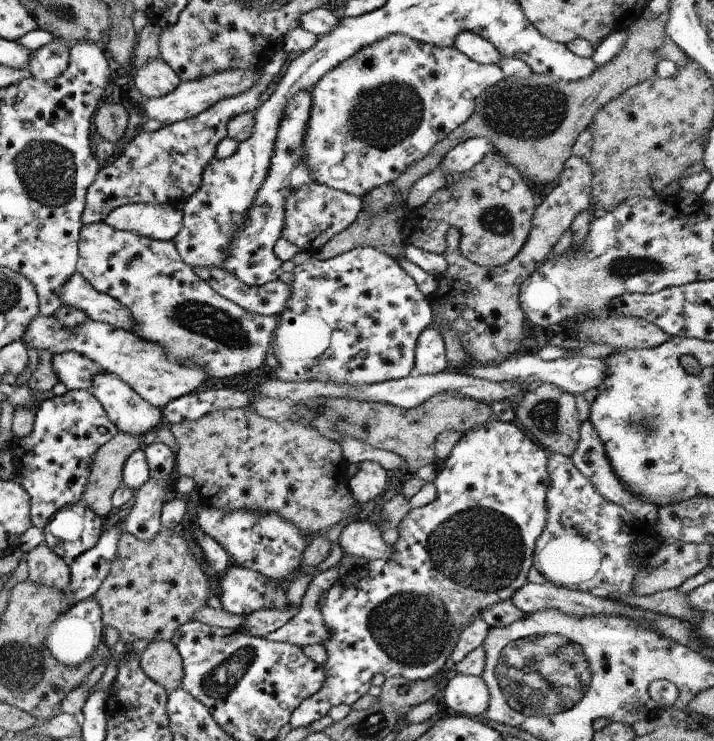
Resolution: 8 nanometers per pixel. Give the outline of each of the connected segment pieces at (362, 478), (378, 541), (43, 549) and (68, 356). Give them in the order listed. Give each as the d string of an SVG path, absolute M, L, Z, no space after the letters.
M360 462L358 472L349 478L349 493L358 505L376 499L384 492L388 482L388 472L378 462Z
M357 520L342 530L338 544L342 548L342 553L366 558L369 561L386 560L392 556L394 546L387 544L382 535L374 524Z
M40 544L27 553L29 580L34 584L48 586L69 593L70 568L48 546Z
M64 352L52 356L52 372L68 391L79 389L91 391L92 378L99 370L96 362L78 352Z

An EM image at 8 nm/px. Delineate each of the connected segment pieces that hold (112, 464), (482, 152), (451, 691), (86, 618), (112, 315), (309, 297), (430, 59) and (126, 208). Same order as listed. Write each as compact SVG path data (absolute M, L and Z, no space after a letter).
M118 432L96 452L81 502L98 517L109 520L117 513L113 507L114 492L122 484L126 460L139 449L138 436Z
M475 137L466 142L460 142L456 148L444 156L440 162L440 170L446 174L461 174L470 172L488 152L494 152L492 140L485 137Z
M457 674L446 685L443 699L458 714L478 719L488 709L490 694L482 677Z
M94 599L76 603L71 609L58 616L58 619L48 628L48 638L44 640L47 652L64 666L78 666L88 656L96 652L98 646L104 642L105 627L102 623L101 608Z
M77 271L62 286L60 302L62 302L62 306L72 306L72 308L84 310L86 316L91 320L106 322L126 331L132 331L134 328L130 310L124 308L118 300L114 300L108 294L98 292Z
M362 247L354 248L345 254L330 258L329 260L319 260L314 256L301 266L296 266L293 270L294 280L290 282L290 298L284 304L284 310L280 312L280 322L278 328L272 334L272 353L278 360L276 370L271 374L283 382L308 382L308 380L322 380L322 382L334 382L334 384L348 384L348 386L360 386L360 384L375 384L386 380L402 379L415 373L415 350L417 340L424 329L432 324L433 313L427 296L424 296L418 289L416 282L406 274L406 271L396 262L396 260L376 248Z
M392 34L392 36L386 36L370 46L364 46L362 50L358 50L354 56L350 56L348 60L344 60L342 64L338 64L335 68L332 68L330 72L326 72L318 84L314 86L314 90L311 92L312 108L310 110L310 118L308 118L308 124L306 124L306 134L304 134L304 164L308 166L308 170L312 172L316 183L322 184L334 188L335 190L342 190L347 194L364 197L364 194L368 194L370 190L378 188L382 184L389 184L396 180L402 172L408 170L408 166L412 166L414 162L422 160L436 144L452 130L456 130L460 124L464 124L474 108L476 108L476 98L482 96L488 88L492 88L494 84L502 82L506 76L502 73L502 70L496 64L482 64L471 60L466 54L459 52L455 47L452 48L438 48L432 46L432 44L419 42L413 40L408 36L402 34Z
M131 203L112 210L103 221L112 228L170 241L182 228L183 208L173 203Z

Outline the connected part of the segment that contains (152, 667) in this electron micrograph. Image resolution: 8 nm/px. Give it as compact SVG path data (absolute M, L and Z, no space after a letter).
M154 640L148 644L140 656L140 668L150 680L158 682L169 694L181 687L183 678L183 661L176 644L171 640Z

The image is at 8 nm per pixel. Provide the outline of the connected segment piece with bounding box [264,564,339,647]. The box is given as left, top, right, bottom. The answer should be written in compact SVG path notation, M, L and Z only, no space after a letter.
M336 564L336 566L315 576L310 582L304 598L302 598L300 612L275 632L266 634L264 638L300 647L314 644L322 645L322 642L326 642L330 638L330 632L324 626L318 602L322 592L330 588L339 578L338 568L339 566Z

